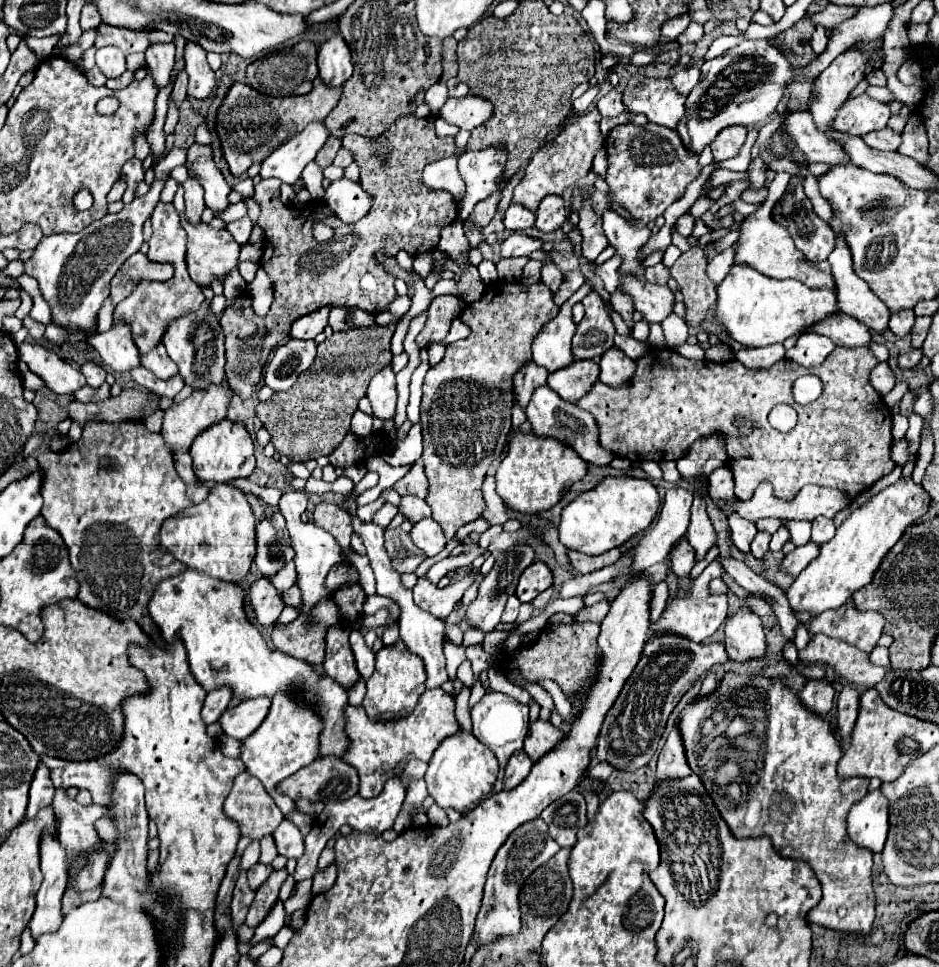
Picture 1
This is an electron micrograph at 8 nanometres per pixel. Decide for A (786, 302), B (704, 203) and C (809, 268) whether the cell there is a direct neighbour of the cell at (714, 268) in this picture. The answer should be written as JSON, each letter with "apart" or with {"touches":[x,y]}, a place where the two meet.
{"A":{"touches":[726,274]},"B":"apart","C":{"touches":[734,254]}}

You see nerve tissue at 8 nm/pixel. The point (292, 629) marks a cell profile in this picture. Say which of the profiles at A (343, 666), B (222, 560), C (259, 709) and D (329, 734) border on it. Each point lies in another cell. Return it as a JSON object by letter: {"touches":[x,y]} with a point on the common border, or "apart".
{"A":{"touches":[324,648]},"B":"apart","C":"apart","D":{"touches":[296,658]}}

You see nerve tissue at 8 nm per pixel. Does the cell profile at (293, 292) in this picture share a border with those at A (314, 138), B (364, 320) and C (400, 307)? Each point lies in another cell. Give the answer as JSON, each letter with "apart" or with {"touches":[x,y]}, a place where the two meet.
{"A":{"touches":[275,178]},"B":{"touches":[355,306]},"C":{"touches":[391,302]}}

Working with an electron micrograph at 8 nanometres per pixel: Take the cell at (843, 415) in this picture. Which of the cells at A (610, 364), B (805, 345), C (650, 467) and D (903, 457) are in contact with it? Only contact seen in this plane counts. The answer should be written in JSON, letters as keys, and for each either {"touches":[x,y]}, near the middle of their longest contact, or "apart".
{"A":{"touches":[620,384]},"B":{"touches":[812,366]},"C":{"touches":[649,459]},"D":{"touches":[889,453]}}

